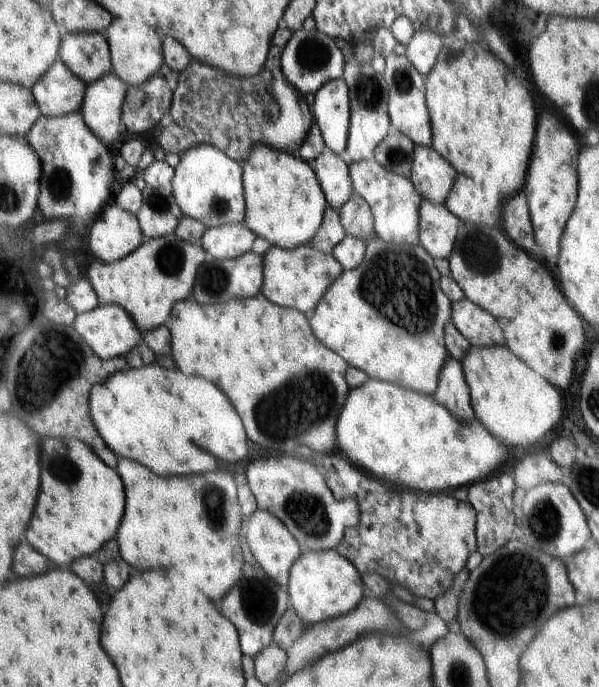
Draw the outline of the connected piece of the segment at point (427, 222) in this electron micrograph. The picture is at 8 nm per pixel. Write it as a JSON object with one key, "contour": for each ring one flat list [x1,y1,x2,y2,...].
{"contour":[[422,199,419,206,419,244,433,259,449,260,460,221,445,204,434,204]]}

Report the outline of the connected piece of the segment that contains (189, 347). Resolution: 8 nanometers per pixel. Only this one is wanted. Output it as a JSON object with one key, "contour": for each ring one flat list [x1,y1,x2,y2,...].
{"contour":[[191,297,174,304,167,327,172,338,171,356,179,370,185,375,198,372,214,382,232,402,252,442,290,456,299,452,308,454,308,450,337,449,336,420,350,389,345,379,349,364,314,336,303,312,274,304,266,297,232,299,208,306,198,304]]}

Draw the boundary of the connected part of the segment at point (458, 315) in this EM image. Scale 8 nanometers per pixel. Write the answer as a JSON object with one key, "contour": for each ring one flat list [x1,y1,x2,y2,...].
{"contour":[[470,299,451,302,451,320,471,346,504,346,505,336,496,319]]}

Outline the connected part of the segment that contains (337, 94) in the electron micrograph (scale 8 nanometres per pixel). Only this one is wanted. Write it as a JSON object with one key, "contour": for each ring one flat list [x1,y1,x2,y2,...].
{"contour":[[344,78,325,82,315,94,314,118,325,146,340,156,346,151,350,130,350,96]]}

